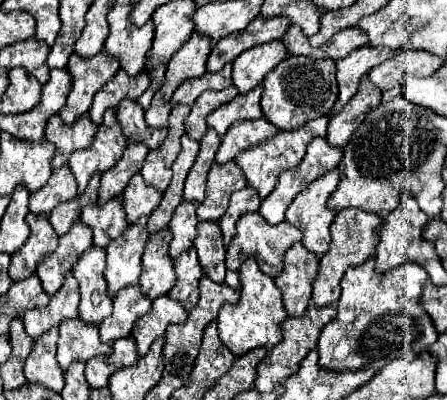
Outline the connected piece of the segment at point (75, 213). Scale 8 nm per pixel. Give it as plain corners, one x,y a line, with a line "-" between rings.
97,173
91,177
85,195
77,195
73,201
61,203
59,207
55,207
55,211
51,211
49,223
51,223
51,227
55,229
55,233
59,237
65,235
79,221
79,215
81,215
83,207
97,203
97,197
99,197
99,177
101,175
97,175

